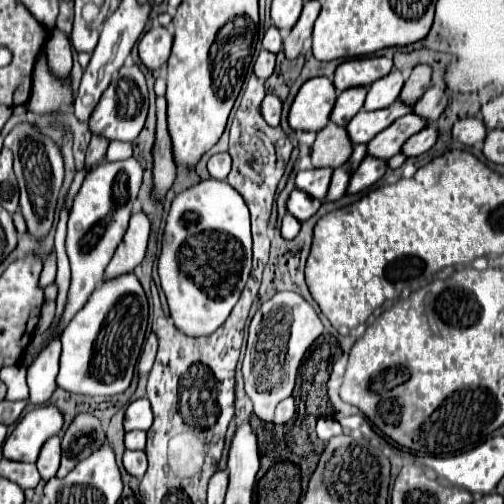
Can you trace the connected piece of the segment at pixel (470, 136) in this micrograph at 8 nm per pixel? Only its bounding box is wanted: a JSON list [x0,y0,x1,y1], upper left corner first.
[452,117,486,145]

